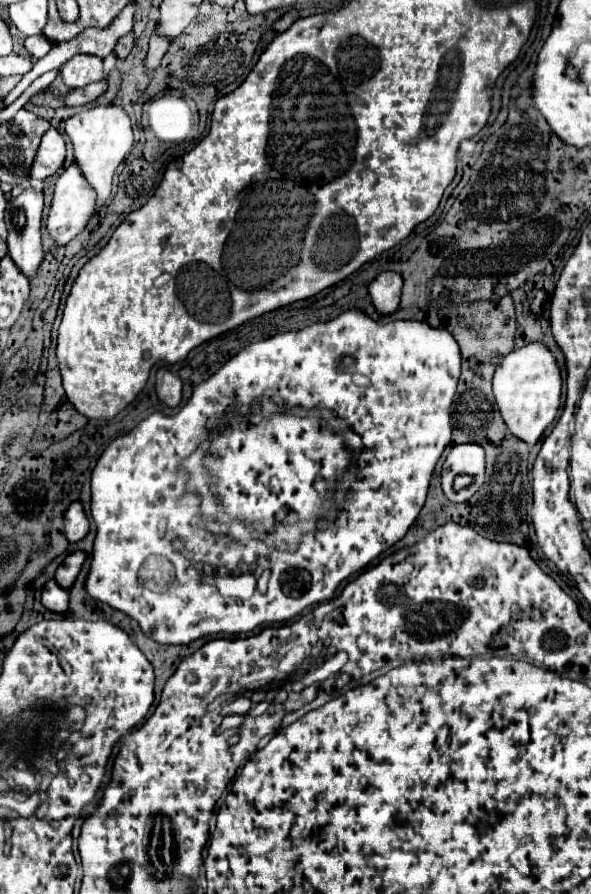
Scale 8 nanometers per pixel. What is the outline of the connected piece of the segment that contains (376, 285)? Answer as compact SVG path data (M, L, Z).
M384 271L380 273L372 283L370 283L370 297L374 301L374 307L380 313L394 313L400 303L400 293L402 293L402 277L394 271Z

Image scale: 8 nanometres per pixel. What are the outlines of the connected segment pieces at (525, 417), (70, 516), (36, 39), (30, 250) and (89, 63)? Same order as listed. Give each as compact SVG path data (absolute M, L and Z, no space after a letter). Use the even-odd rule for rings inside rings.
M542 341L528 343L520 349L514 349L500 361L494 373L492 389L494 389L496 405L508 429L518 439L534 445L542 437L546 427L556 419L560 407L560 397L562 397L560 365L552 355L552 351Z
M72 501L64 513L64 535L70 543L80 541L88 533L88 519L78 501Z
M32 35L32 37L28 37L28 39L24 41L24 47L26 47L26 51L28 51L32 57L40 59L40 57L44 57L44 55L52 49L52 43L50 43L44 35Z
M26 187L20 197L16 197L14 201L8 201L6 207L6 229L8 229L8 255L12 257L12 261L16 263L16 267L20 267L20 271L24 273L24 277L28 281L32 281L44 261L44 247L42 247L42 207L44 207L44 199L42 193L36 193L32 187ZM24 211L24 217L22 217Z
M74 55L70 61L66 61L60 69L62 79L68 89L78 89L94 81L102 81L102 59L94 55Z

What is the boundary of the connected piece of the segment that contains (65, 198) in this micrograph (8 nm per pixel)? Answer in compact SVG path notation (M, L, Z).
M72 163L70 167L64 169L64 173L58 177L58 181L54 185L52 207L50 207L50 215L46 219L50 237L56 243L66 245L70 239L74 239L86 227L90 217L94 215L94 207L96 207L96 191L92 191L92 187L88 187L88 181L84 179L84 175L80 175L80 167L76 167L76 163Z

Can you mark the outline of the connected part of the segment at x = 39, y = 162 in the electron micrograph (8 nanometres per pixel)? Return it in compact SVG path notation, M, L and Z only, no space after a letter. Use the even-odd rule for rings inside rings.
M50 127L42 135L42 143L40 143L38 153L34 157L30 177L32 179L46 179L46 177L54 175L64 165L64 157L66 157L64 139L56 129Z

